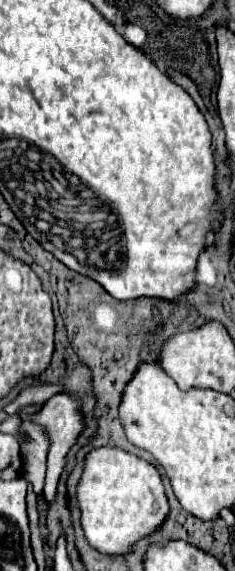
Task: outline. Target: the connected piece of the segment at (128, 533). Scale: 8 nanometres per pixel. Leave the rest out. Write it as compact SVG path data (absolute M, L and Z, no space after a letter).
M116 447L94 449L78 483L82 529L88 543L104 555L126 555L142 537L154 533L170 513L160 473L154 465Z

